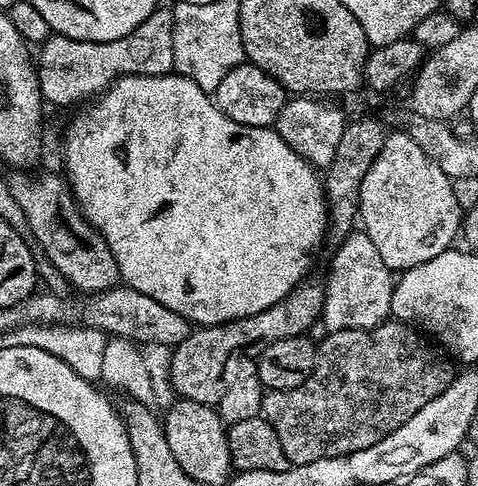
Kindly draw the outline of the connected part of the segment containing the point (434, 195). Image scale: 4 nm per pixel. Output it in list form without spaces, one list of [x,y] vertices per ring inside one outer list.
[[[403,131],[389,132],[384,139],[384,145],[380,149],[371,167],[360,184],[359,220],[364,220],[363,232],[368,234],[370,243],[378,247],[378,255],[386,263],[386,267],[393,271],[403,271],[410,267],[418,267],[418,263],[426,263],[426,259],[434,259],[434,255],[442,255],[453,248],[455,237],[462,233],[462,210],[454,195],[453,178],[446,176],[442,167],[434,163],[410,139],[410,135]]]

